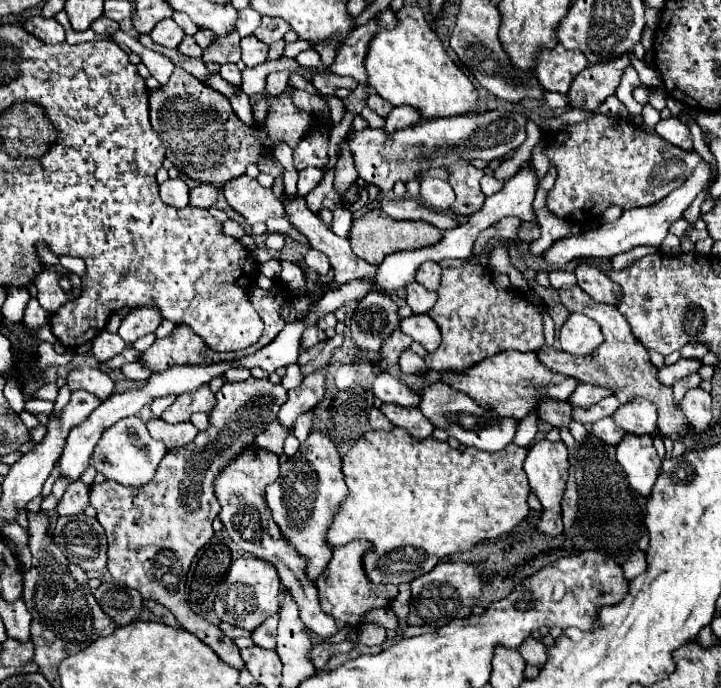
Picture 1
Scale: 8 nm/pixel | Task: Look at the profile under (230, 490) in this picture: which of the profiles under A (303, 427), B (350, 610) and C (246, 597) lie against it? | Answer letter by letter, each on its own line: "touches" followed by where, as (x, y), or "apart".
A: apart
B: touches (323, 610)
C: touches (268, 562)

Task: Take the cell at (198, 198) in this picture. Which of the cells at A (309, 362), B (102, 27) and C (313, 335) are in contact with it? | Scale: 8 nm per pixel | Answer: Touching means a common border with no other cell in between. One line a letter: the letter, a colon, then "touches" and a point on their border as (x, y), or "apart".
A: apart
B: apart
C: apart

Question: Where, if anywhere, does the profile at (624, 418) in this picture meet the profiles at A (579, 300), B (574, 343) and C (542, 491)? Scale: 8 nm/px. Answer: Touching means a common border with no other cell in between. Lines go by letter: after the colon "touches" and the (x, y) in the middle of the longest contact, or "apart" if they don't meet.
A: touches (649, 401)
B: apart
C: apart

